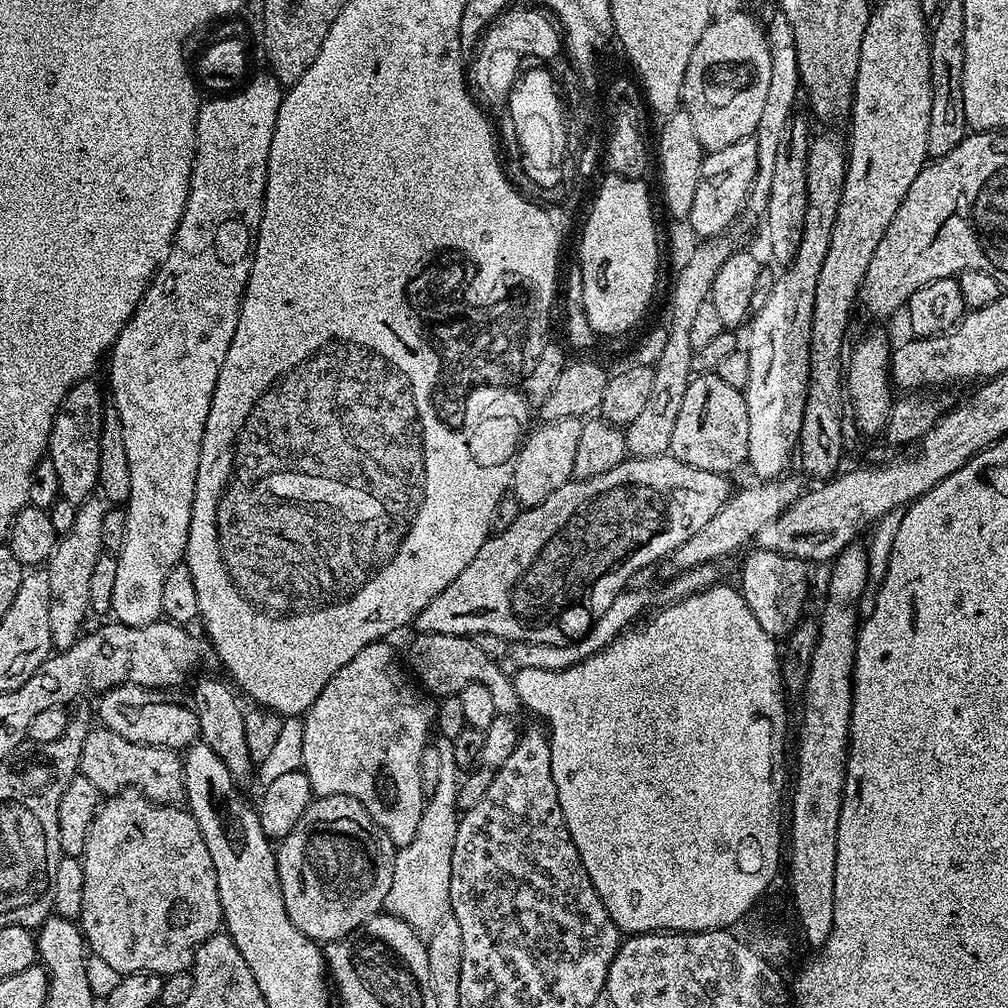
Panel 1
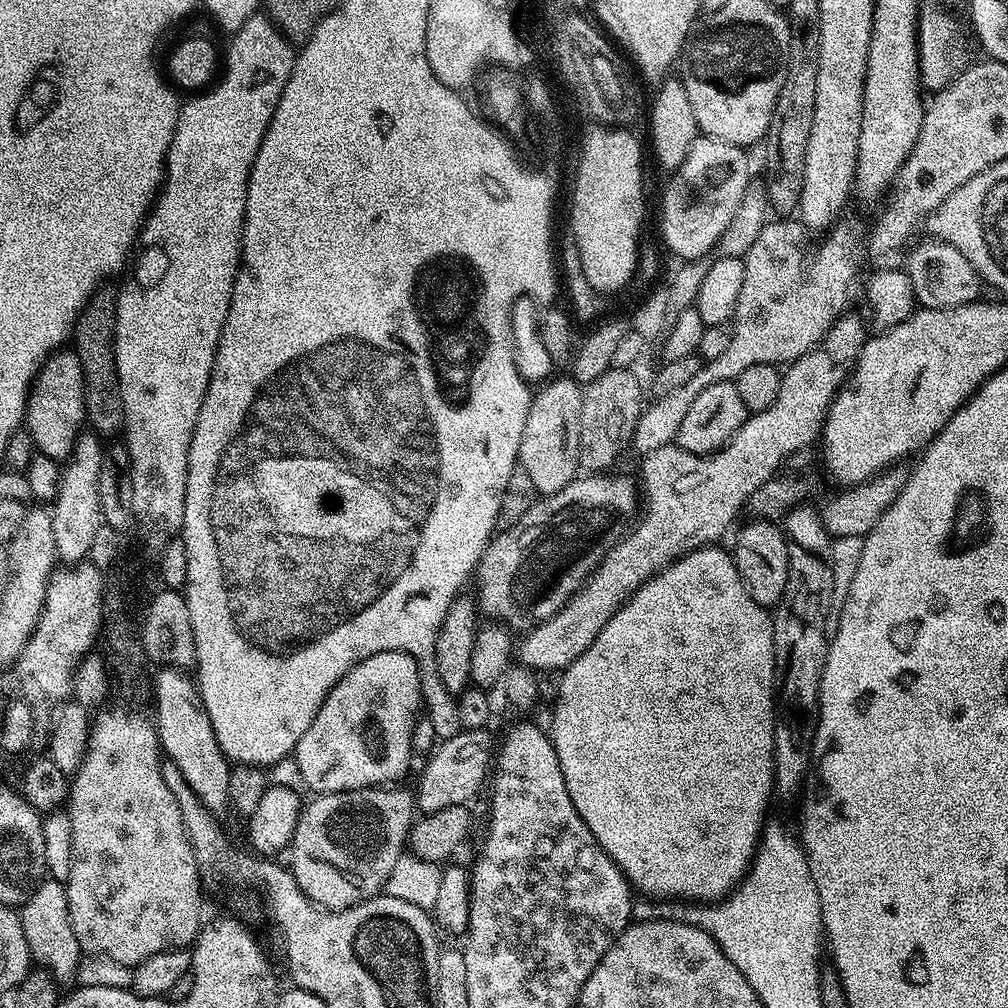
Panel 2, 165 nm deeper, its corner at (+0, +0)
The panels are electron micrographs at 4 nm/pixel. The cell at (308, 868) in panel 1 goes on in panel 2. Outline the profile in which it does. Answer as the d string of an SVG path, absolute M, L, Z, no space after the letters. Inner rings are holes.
M377 786L374 788L355 788L349 792L325 792L317 795L316 800L312 800L303 805L298 818L298 826L292 835L292 843L290 845L290 853L292 852L292 864L290 863L290 871L294 879L298 882L298 886L302 890L302 894L306 894L306 898L310 898L322 908L331 908L339 910L349 908L355 904L360 904L364 900L369 900L371 896L377 895L385 887L387 879L390 878L390 872L394 868L394 864L398 862L401 856L405 855L406 845L408 843L408 833L412 831L414 823L414 796L411 791L408 792L404 786Z

